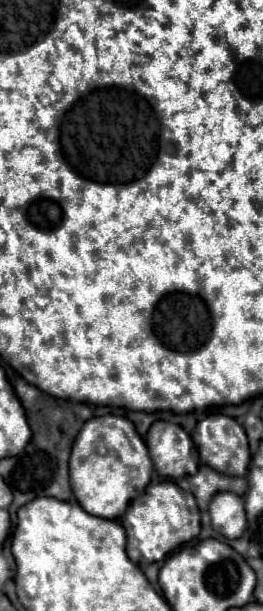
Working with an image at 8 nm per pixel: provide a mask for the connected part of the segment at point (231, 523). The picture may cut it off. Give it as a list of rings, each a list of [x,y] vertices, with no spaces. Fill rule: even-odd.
[[[216,493],[210,501],[212,529],[226,539],[238,539],[246,529],[244,499],[234,493]]]

